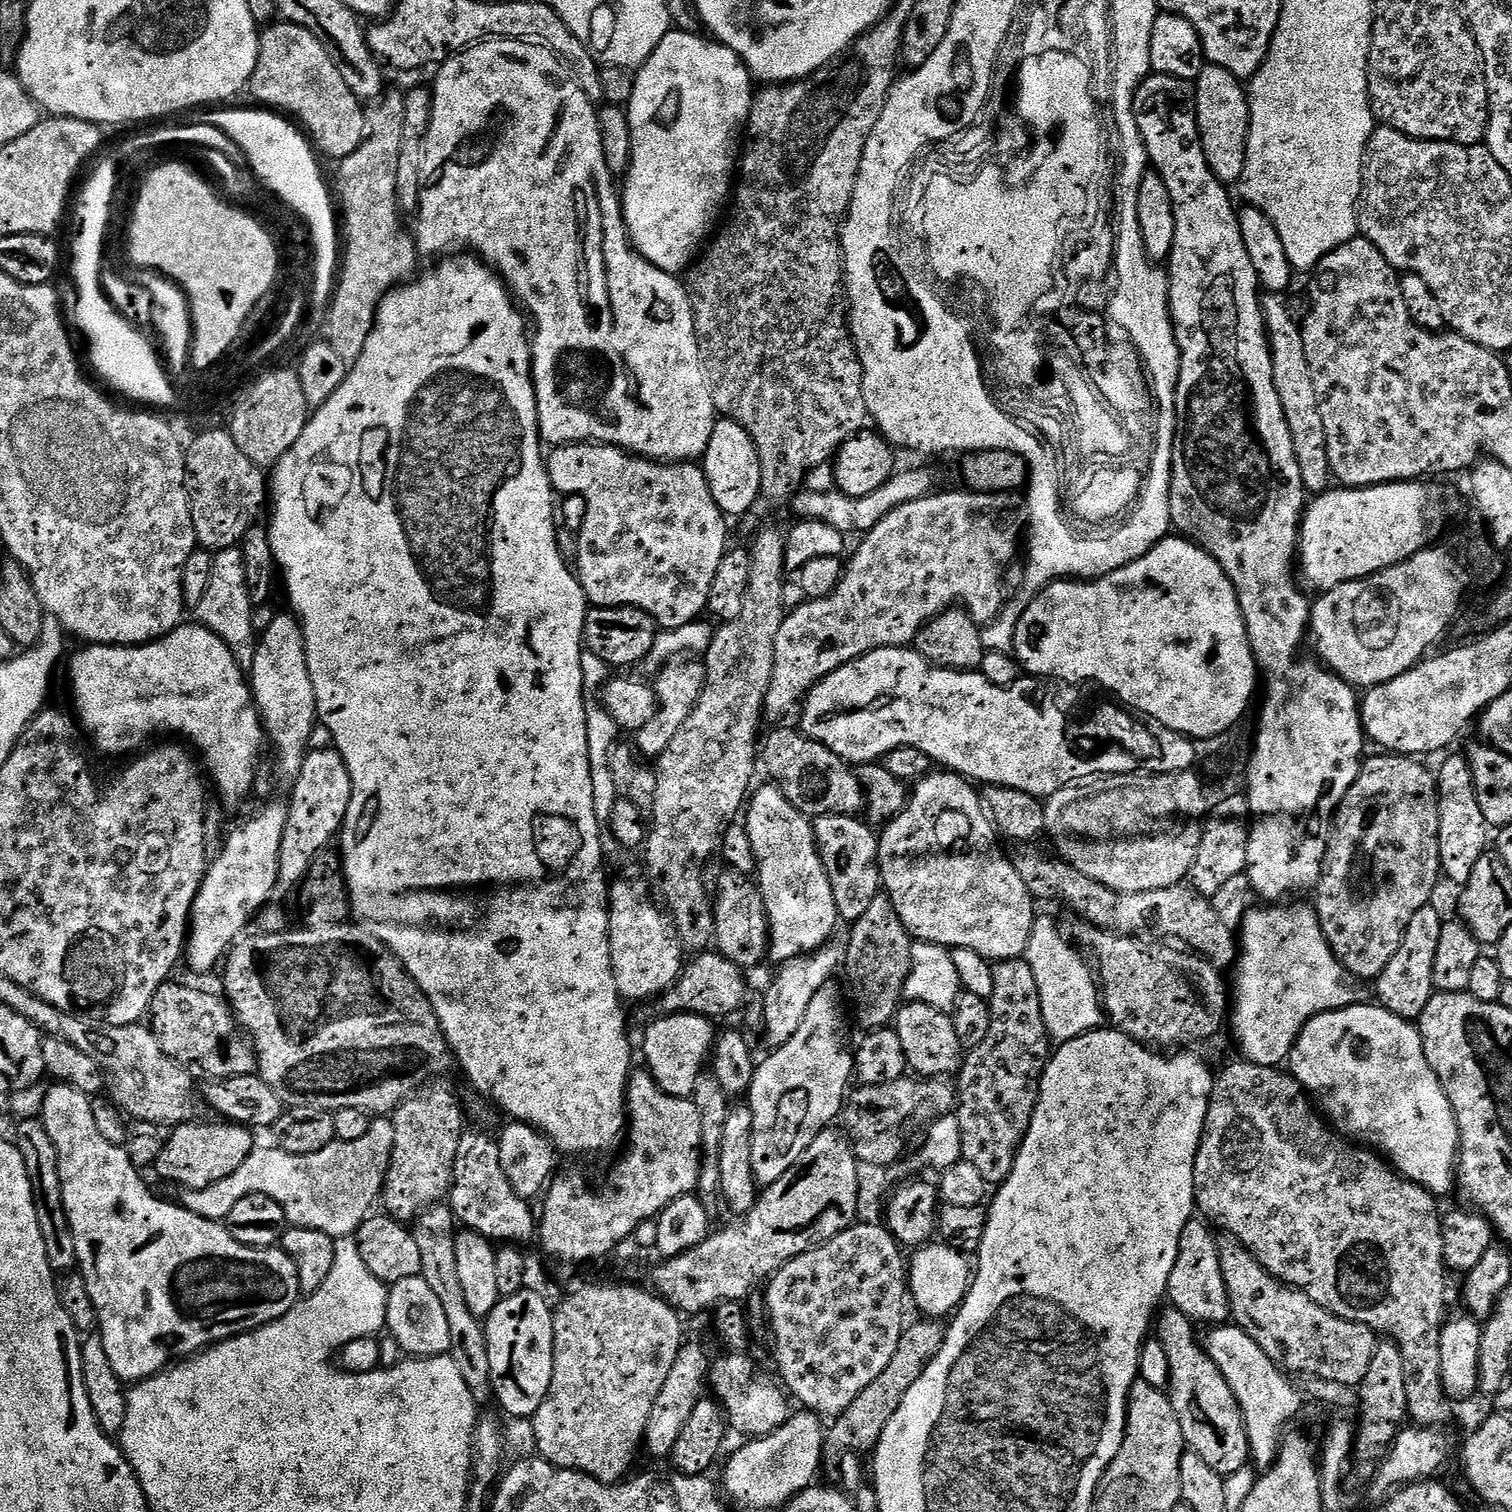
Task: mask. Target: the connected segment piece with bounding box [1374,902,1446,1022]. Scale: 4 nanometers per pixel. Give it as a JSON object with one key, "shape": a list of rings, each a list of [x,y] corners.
{"shape":[[[1428,903],[1414,914],[1410,926],[1406,928],[1406,938],[1402,938],[1402,946],[1398,954],[1394,954],[1389,965],[1375,981],[1380,991],[1379,1003],[1402,1017],[1403,1020],[1419,1021],[1426,1010],[1430,998],[1435,996],[1435,958],[1438,955],[1439,938],[1443,936],[1445,917],[1435,908],[1435,903]]]}

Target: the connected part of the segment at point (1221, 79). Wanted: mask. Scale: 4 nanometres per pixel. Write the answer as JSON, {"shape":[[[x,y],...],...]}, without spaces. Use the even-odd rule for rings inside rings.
{"shape":[[[1211,62],[1205,63],[1200,76],[1194,82],[1196,88],[1196,121],[1200,141],[1208,164],[1225,185],[1239,181],[1244,175],[1248,150],[1248,93],[1241,77]]]}

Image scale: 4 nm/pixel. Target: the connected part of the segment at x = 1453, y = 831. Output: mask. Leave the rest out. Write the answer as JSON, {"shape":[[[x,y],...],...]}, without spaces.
{"shape":[[[1445,755],[1438,772],[1438,811],[1440,813],[1439,857],[1445,873],[1463,877],[1472,871],[1478,858],[1489,847],[1488,831],[1490,825],[1484,819],[1482,806],[1476,801],[1476,786],[1472,781],[1472,767],[1468,765],[1467,755]]]}

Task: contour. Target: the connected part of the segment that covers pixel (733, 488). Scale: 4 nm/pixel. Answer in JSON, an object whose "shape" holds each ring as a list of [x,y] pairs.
{"shape":[[[717,419],[714,434],[710,434],[710,442],[702,457],[702,467],[710,494],[716,505],[724,511],[725,517],[746,515],[755,506],[756,499],[761,499],[762,466],[756,443],[737,420]]]}

